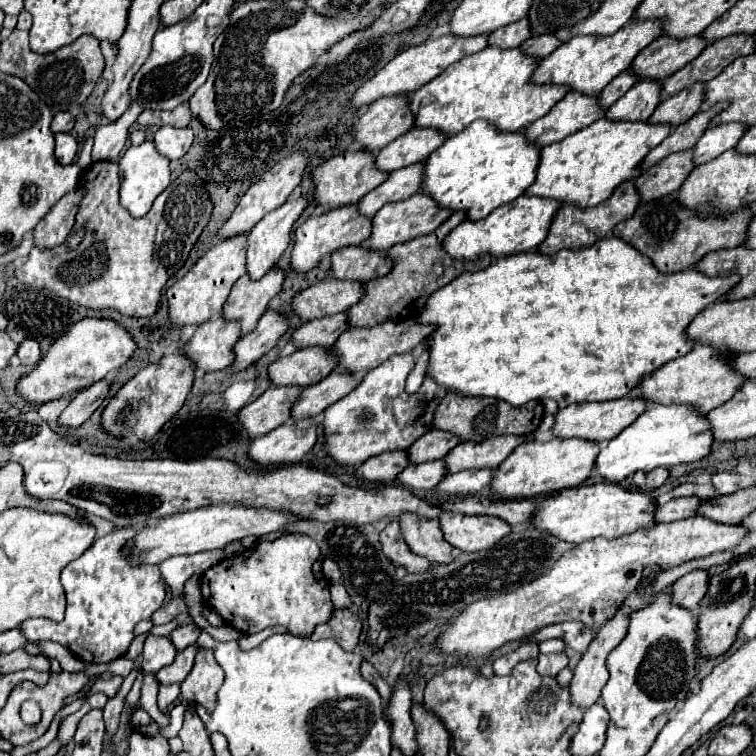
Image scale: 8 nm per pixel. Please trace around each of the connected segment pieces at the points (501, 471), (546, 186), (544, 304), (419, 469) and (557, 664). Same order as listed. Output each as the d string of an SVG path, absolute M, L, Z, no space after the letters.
M552 439L546 443L526 441L518 445L492 473L490 491L500 499L526 499L556 493L562 489L578 487L592 471L596 459L598 445L596 443L580 443L580 439Z
M598 119L592 125L568 135L566 139L540 149L536 181L524 195L548 197L558 203L588 209L612 195L614 187L626 179L638 177L638 163L670 133L666 125L650 125L646 121L608 121Z
M606 237L600 243L594 243L594 247L586 247L584 251L576 251L576 253L560 251L560 255L546 257L536 251L528 251L528 253L502 257L482 271L464 273L464 275L456 277L452 283L434 291L434 295L430 295L428 301L424 303L422 311L416 317L416 323L434 327L434 331L426 337L426 347L428 347L428 355L430 355L426 377L430 377L438 387L444 387L446 391L452 391L452 393L458 393L464 397L496 397L514 407L524 405L532 399L546 399L546 397L554 399L560 409L570 403L596 401L596 397L620 399L638 385L640 377L652 373L660 365L664 365L680 355L686 355L692 349L692 343L686 341L684 329L688 327L688 323L694 319L696 313L700 313L706 305L718 301L736 281L738 281L738 275L706 277L696 269L686 269L686 271L668 273L668 275L658 273L656 267L652 267L652 261L648 257L640 255L634 247L628 247L628 243L624 243L622 239L616 239L616 237Z
M430 461L430 463L420 463L420 465L408 465L402 473L398 473L396 481L406 487L406 489L434 489L436 479L440 475L446 475L444 463L440 461Z
M564 653L560 655L540 655L538 657L538 673L542 677L556 677L560 669L568 667L568 657Z

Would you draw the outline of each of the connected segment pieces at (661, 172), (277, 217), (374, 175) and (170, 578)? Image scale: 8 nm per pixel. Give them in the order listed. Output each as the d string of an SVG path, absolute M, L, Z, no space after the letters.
M680 151L672 153L648 171L644 171L636 179L636 191L642 199L642 203L648 203L650 199L660 199L664 195L670 195L678 191L680 183L688 177L688 173L694 169L692 165L692 151Z
M302 197L296 201L286 201L282 207L268 213L254 225L254 229L248 233L246 247L246 275L250 279L256 281L266 275L268 269L272 269L278 257L286 251L292 225L306 205L308 201Z
M346 151L346 153L334 155L310 171L310 179L314 183L314 193L312 193L314 203L318 207L324 207L326 211L338 209L344 205L352 205L352 203L356 205L358 199L362 199L362 195L366 195L368 191L378 187L386 177L388 177L388 173L382 173L374 167L374 155L372 153Z
M212 549L212 551L202 551L194 555L178 555L170 557L160 563L160 573L166 583L166 587L172 591L174 598L182 595L184 581L196 573L204 573L208 567L216 565L224 557L222 549Z

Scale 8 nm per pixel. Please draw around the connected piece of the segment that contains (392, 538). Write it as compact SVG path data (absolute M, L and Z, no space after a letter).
M390 521L386 529L380 533L380 543L384 547L384 555L398 567L404 567L408 573L424 573L430 563L428 559L420 559L410 551L406 541L402 539L402 531L398 521Z

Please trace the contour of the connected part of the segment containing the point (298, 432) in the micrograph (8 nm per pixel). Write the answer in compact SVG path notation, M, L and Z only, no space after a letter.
M312 419L290 421L268 435L254 439L248 447L248 459L260 467L292 465L298 463L316 443L316 423Z

